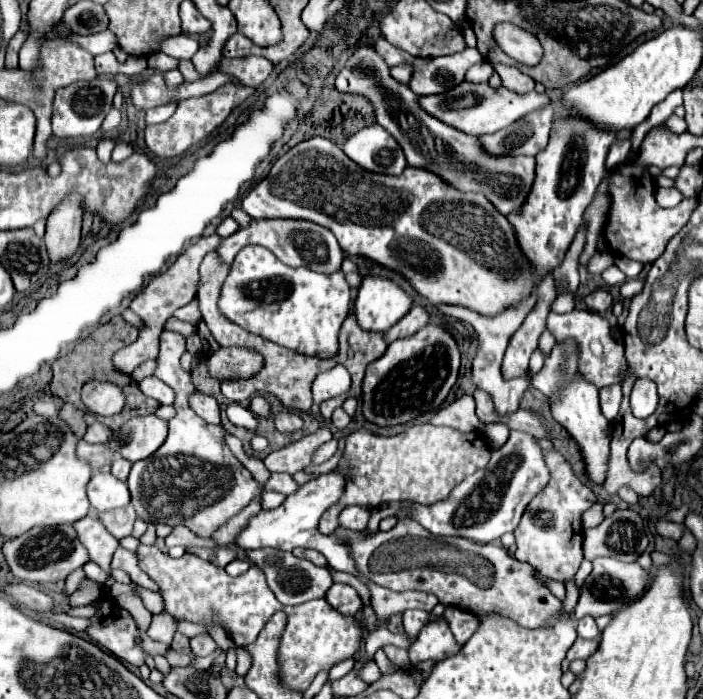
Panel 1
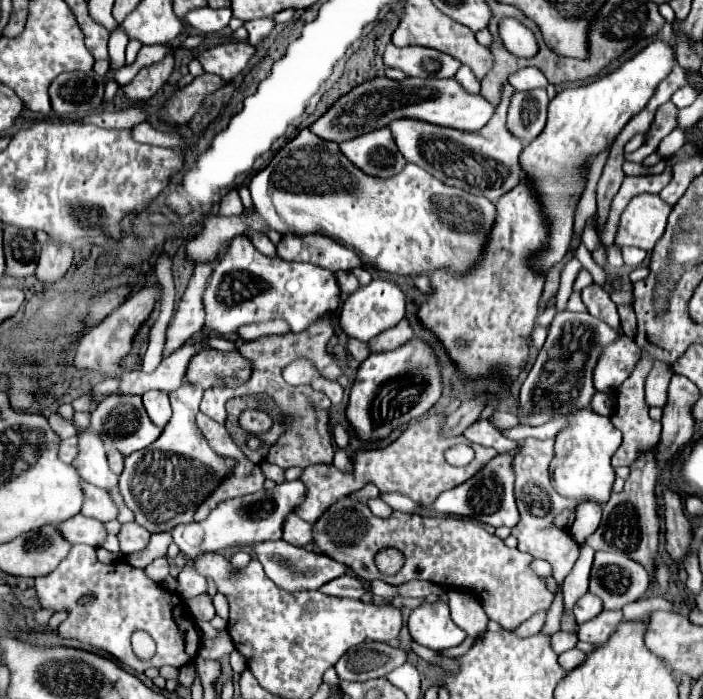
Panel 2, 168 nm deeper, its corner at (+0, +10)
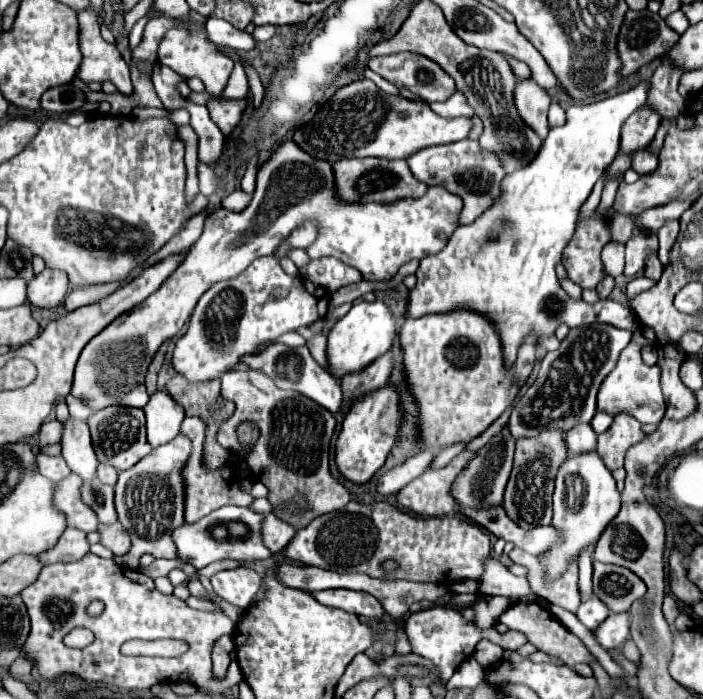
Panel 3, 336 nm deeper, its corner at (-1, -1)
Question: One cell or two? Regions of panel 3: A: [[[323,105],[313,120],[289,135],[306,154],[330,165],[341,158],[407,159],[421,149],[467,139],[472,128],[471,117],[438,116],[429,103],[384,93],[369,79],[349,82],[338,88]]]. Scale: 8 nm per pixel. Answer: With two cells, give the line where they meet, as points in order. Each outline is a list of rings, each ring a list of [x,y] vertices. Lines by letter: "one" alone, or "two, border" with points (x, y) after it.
A: one

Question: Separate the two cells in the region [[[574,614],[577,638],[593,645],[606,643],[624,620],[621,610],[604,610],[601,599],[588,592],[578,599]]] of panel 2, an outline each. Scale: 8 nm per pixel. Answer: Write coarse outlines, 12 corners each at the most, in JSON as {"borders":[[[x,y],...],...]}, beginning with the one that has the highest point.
{"borders":[[[587,592],[574,608],[576,624],[597,617],[604,608],[601,599]],[[604,610],[578,624],[579,641],[602,645],[622,620],[621,610]]]}

